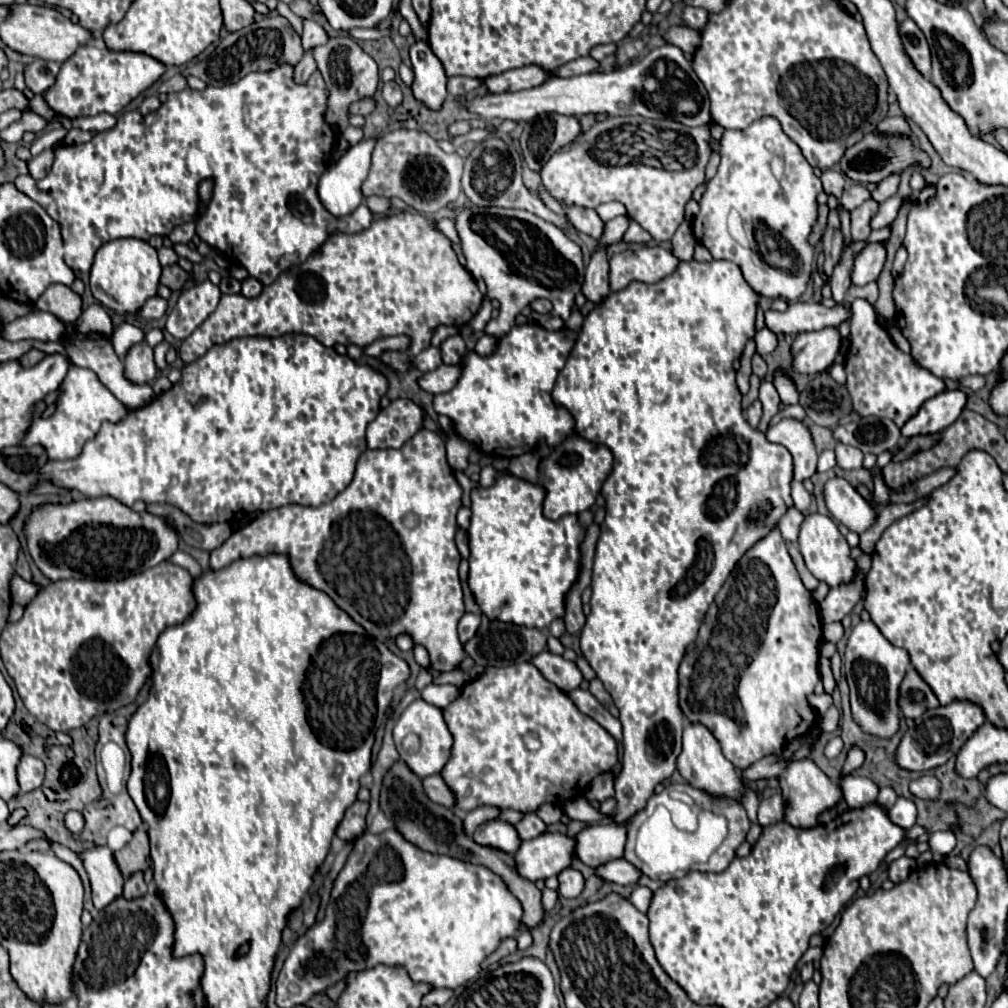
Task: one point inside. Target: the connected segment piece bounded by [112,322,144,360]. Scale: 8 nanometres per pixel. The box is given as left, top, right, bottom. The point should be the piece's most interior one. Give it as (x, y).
(125, 336)

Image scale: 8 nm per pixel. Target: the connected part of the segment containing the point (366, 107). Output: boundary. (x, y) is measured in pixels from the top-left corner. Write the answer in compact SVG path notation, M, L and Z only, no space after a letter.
M370 98L370 100L354 102L354 104L348 108L348 114L350 114L350 116L354 116L354 114L362 114L362 116L366 116L366 114L370 114L372 110L374 110L374 100Z

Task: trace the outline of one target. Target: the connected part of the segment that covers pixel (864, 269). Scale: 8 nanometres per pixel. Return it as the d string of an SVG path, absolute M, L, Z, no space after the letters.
M882 242L868 244L854 260L852 284L864 286L872 280L878 280L884 264L886 264L886 246Z

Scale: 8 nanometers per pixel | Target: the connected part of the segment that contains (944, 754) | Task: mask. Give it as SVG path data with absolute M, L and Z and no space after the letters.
M954 700L948 706L938 706L934 710L926 710L920 718L916 718L916 726L904 734L904 738L896 750L896 760L902 768L916 770L916 772L926 772L940 764L946 764L950 758L956 756L958 748L962 748L962 744L984 722L986 722L984 712L972 702Z

